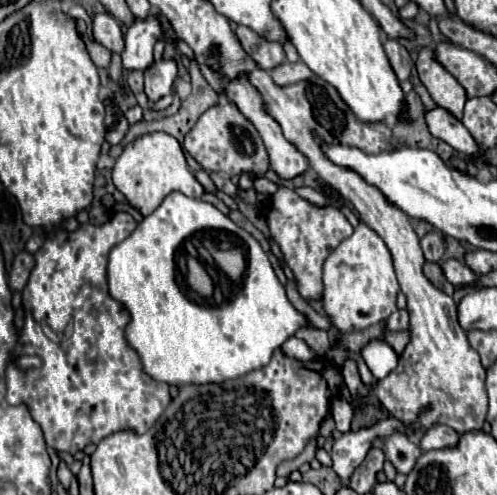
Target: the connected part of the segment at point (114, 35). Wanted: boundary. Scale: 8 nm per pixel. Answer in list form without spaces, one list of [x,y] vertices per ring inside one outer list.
[[[108,12],[92,16],[92,34],[94,34],[94,40],[100,42],[102,46],[106,46],[108,50],[122,52],[124,40],[122,40],[120,26],[118,26],[116,18],[110,16]]]

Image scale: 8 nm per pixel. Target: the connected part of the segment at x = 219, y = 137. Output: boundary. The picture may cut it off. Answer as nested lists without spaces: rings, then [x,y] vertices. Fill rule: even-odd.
[[[222,100],[220,104],[208,108],[200,116],[196,126],[186,134],[184,148],[204,170],[220,172],[224,176],[248,174],[252,180],[256,180],[256,178],[264,178],[266,172],[270,170],[268,154],[258,130],[228,100]]]

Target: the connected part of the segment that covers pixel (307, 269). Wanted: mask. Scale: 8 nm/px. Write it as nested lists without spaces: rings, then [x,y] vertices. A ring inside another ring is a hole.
[[[280,188],[266,208],[266,220],[274,242],[280,246],[288,266],[292,268],[298,290],[306,300],[320,298],[322,294],[322,264],[324,258],[352,234],[352,226],[338,208],[316,208],[300,198],[290,188]]]

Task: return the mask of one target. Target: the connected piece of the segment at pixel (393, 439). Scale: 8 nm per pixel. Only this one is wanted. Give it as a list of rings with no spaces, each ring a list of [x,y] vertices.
[[[394,432],[394,436],[388,436],[384,440],[384,454],[386,460],[392,462],[396,472],[410,474],[422,452],[404,432]]]

